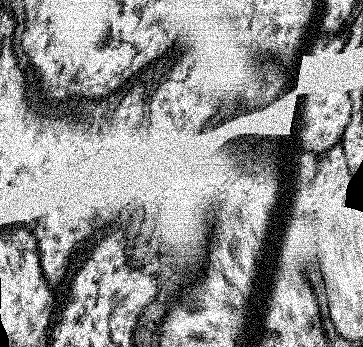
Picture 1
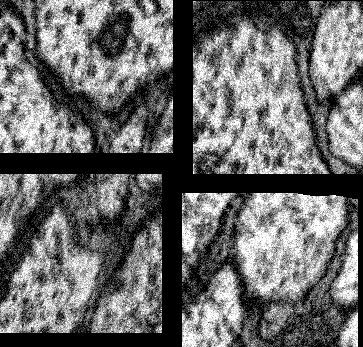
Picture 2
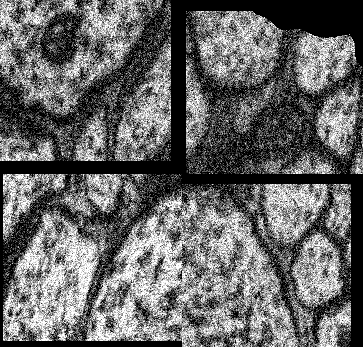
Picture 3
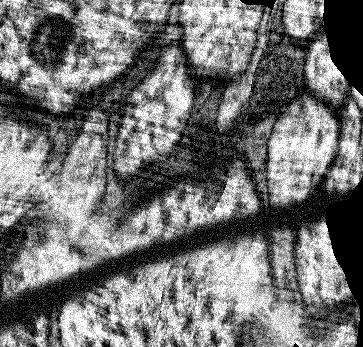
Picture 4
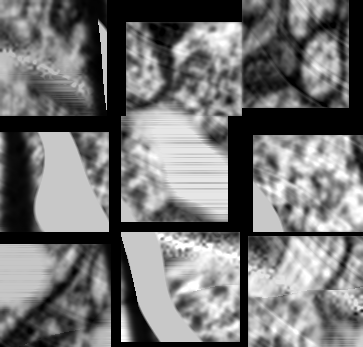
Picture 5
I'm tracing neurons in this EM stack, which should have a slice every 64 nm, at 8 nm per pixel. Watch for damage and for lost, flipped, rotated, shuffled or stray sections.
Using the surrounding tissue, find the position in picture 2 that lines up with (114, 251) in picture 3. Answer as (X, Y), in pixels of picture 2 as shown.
(121, 254)

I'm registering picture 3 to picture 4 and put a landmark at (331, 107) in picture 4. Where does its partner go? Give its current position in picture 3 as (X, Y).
(338, 156)

